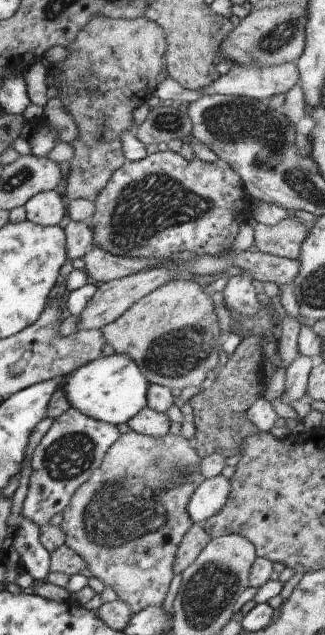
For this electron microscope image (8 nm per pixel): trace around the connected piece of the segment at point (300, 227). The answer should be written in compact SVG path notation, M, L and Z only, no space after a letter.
M295 216L283 218L275 225L257 224L254 229L254 245L263 253L296 259L308 227Z

